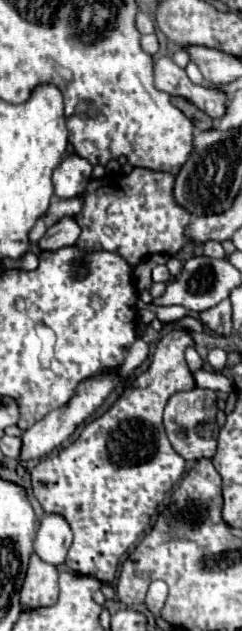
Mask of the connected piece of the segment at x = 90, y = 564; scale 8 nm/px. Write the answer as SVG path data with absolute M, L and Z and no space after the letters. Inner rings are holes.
M174 329L166 333L156 347L150 369L136 377L136 381L124 389L122 397L102 417L88 423L70 447L42 459L32 471L32 491L44 513L62 515L70 523L74 543L68 551L66 565L80 575L92 575L102 583L114 581L120 557L128 551L132 543L136 543L158 503L186 469L186 461L172 449L168 441L162 415L168 399L174 393L190 391L196 387L194 377L184 361L184 351L188 347L194 347L194 339L186 329Z

